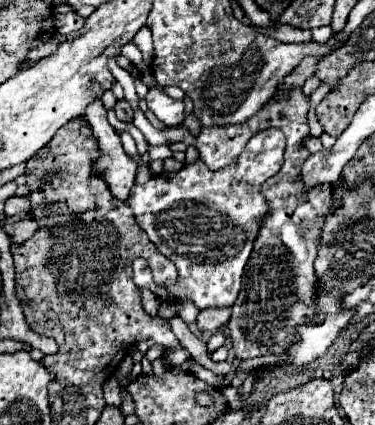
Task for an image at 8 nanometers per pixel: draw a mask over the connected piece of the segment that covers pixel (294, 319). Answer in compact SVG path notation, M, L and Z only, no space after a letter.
M108 58L108 68L116 82L124 88L124 98L130 102L134 110L132 124L144 134L148 144L170 144L170 142L183 142L187 146L194 145L200 152L200 158L210 170L222 170L230 166L238 156L240 150L246 146L246 142L262 128L278 126L286 136L286 160L282 164L282 170L270 178L262 186L262 194L268 202L266 218L262 218L262 224L258 228L258 236L254 240L254 250L250 254L250 260L244 268L242 276L242 290L232 306L230 320L226 322L228 336L232 342L232 348L238 358L248 360L254 356L264 354L276 354L284 356L282 352L286 346L294 340L294 328L304 322L304 318L322 320L314 312L314 290L316 290L316 276L314 276L314 258L316 258L316 246L320 236L322 218L330 210L332 202L332 186L322 184L314 188L306 188L300 180L300 166L310 156L310 152L302 146L302 138L308 132L306 112L308 112L308 98L302 94L302 90L290 90L284 96L274 96L266 106L262 106L256 116L246 120L244 124L230 124L230 126L214 126L214 128L202 128L200 134L193 136L186 128L164 128L156 130L142 110L138 108L138 96L132 84L132 76L128 70L120 68L116 64L116 58Z

